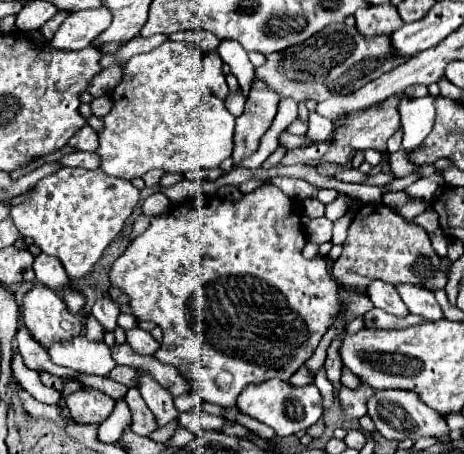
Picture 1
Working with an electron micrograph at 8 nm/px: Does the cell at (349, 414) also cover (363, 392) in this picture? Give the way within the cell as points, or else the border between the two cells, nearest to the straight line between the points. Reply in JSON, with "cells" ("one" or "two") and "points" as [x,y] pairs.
{"cells":"one","points":[[351,413]]}

